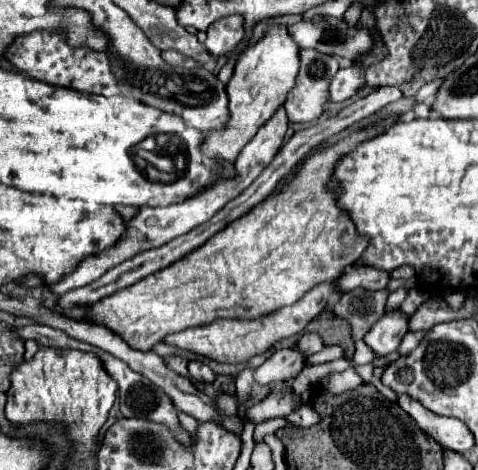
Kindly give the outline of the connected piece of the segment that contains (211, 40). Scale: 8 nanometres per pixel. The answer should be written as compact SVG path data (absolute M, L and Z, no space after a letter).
M227 16L227 18L221 18L219 22L215 22L207 28L205 48L215 58L225 56L225 54L235 52L239 48L243 36L245 36L243 18Z

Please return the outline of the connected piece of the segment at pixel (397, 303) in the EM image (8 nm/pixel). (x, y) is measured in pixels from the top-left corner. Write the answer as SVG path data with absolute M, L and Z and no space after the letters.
M400 288L394 292L391 292L387 298L385 312L398 309L406 298L409 290Z

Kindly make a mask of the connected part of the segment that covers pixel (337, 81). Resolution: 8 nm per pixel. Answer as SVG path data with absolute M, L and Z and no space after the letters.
M351 64L341 68L329 86L329 102L345 102L355 96L359 86L365 84L365 68Z

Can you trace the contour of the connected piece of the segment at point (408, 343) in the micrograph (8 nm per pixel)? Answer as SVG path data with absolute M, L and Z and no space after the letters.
M423 330L423 332L411 332L411 334L405 334L405 338L403 338L401 346L399 346L401 354L409 354L411 350L415 350L415 346L419 346L419 342L421 342L425 336L427 336L427 330Z

